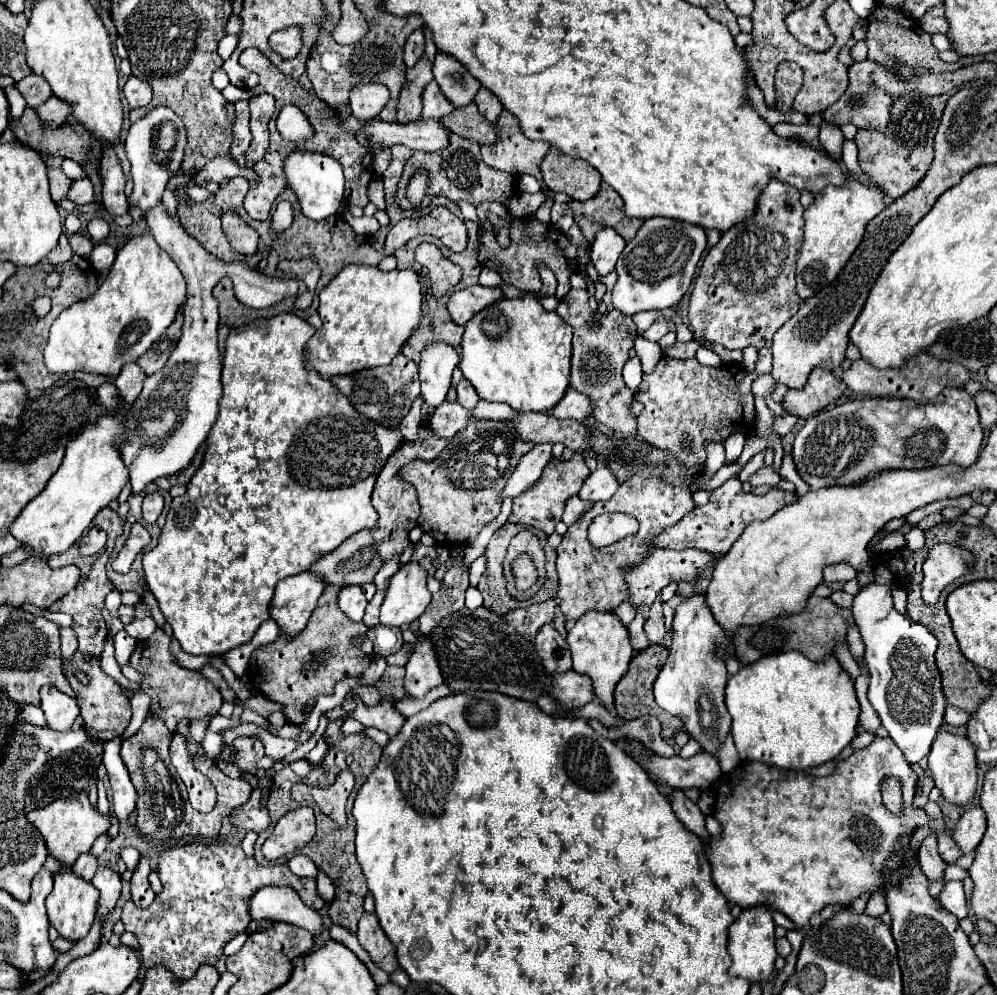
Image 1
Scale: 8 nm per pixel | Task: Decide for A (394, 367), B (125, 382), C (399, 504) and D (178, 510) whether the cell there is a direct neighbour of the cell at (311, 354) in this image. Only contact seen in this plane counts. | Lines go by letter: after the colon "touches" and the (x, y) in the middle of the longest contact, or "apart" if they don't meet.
A: touches (366, 368)
B: apart
C: apart
D: touches (305, 365)

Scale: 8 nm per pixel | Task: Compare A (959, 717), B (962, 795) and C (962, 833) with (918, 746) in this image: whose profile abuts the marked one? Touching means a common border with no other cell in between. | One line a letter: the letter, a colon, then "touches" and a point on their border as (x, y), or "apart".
A: touches (944, 713)
B: touches (932, 743)
C: apart

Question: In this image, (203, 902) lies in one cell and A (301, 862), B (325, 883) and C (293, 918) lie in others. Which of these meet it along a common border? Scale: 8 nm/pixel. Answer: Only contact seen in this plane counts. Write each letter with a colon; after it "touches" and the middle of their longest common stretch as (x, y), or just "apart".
A: touches (297, 875)
B: touches (318, 891)
C: touches (284, 886)

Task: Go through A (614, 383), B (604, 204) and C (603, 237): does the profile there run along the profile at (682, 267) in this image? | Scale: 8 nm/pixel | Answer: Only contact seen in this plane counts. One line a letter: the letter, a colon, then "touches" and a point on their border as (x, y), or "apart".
A: touches (622, 312)
B: touches (636, 232)
C: touches (620, 255)

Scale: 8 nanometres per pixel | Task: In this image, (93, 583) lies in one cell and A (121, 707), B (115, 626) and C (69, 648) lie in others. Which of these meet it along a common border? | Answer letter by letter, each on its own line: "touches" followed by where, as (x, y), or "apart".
A: touches (87, 653)
B: touches (105, 622)
C: touches (75, 636)

